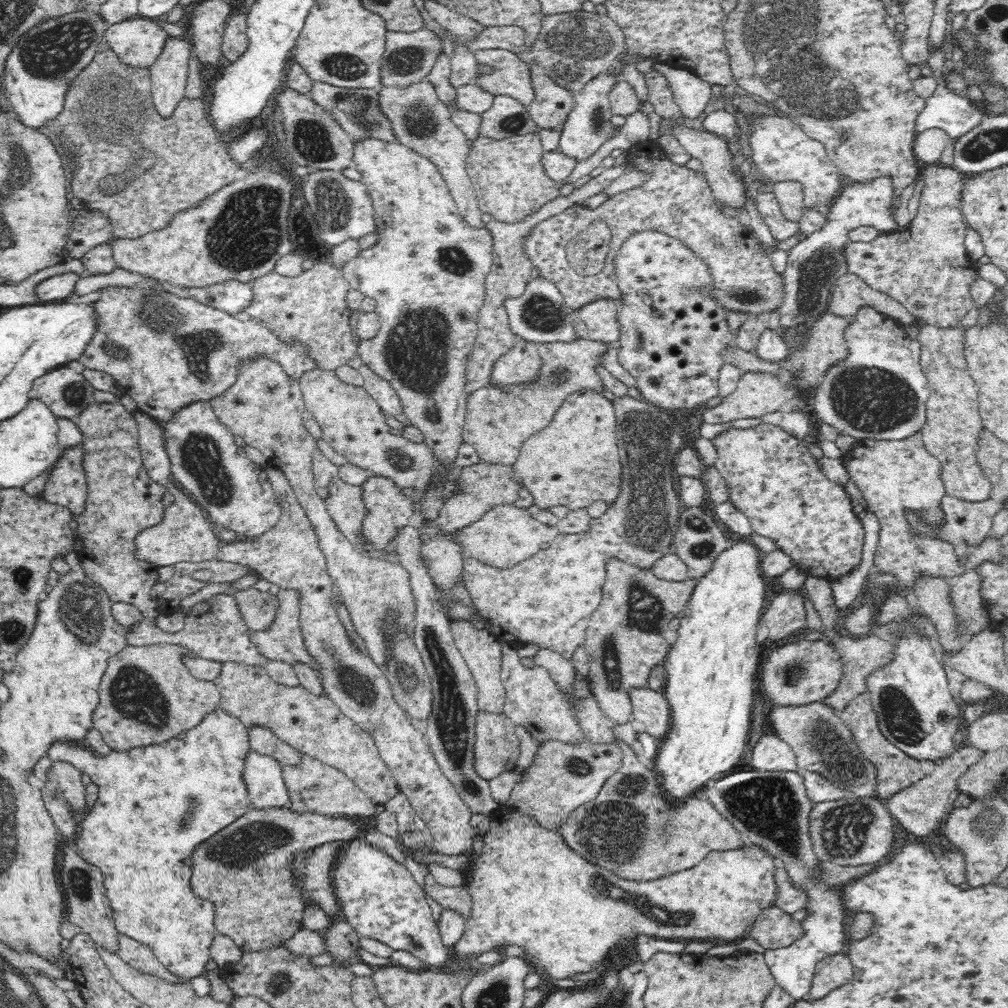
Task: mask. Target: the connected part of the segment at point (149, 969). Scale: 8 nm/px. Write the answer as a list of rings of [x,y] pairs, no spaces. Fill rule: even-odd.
[[[118,933],[117,955],[143,974],[154,974],[168,983],[190,983],[190,980],[180,979],[180,977],[169,972],[156,958],[150,947],[120,933]]]

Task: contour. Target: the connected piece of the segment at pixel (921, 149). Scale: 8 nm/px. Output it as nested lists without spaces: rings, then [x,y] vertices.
[[[928,128],[919,132],[913,142],[915,159],[920,164],[939,164],[940,155],[948,142],[948,133],[940,128]]]

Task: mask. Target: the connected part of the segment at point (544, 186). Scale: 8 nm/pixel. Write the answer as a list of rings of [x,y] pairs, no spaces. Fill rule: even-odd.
[[[537,133],[514,135],[502,140],[488,137],[475,138],[467,156],[470,175],[480,210],[501,222],[521,222],[560,196],[556,181],[546,175],[542,165],[542,142]]]

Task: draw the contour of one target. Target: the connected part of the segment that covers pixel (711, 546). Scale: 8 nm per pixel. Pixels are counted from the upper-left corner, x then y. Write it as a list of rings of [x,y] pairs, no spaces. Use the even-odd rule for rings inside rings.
[[[683,507],[677,523],[678,530],[672,540],[676,555],[684,562],[692,579],[702,578],[712,569],[715,559],[721,552],[730,548],[730,540],[724,536],[724,532],[712,516],[708,516],[700,507]]]

